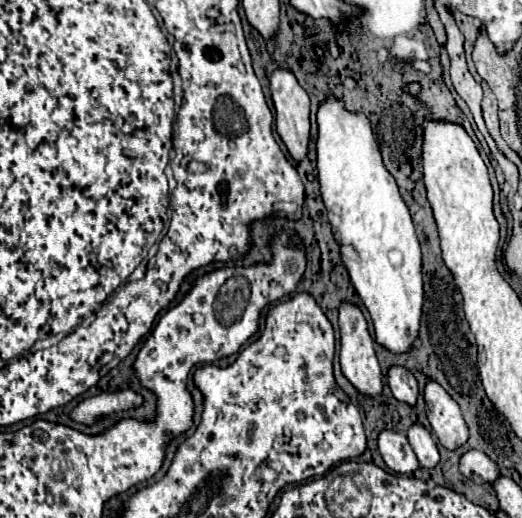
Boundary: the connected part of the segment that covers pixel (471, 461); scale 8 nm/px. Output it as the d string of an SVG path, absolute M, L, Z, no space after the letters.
M470 449L460 457L460 471L474 483L494 483L500 475L496 463L484 451L476 449Z

